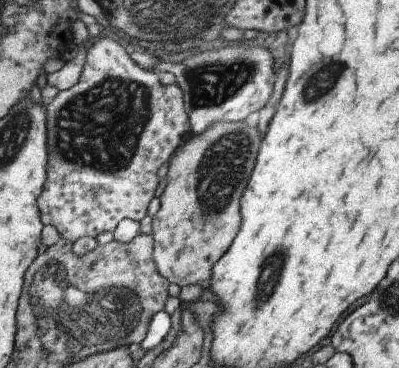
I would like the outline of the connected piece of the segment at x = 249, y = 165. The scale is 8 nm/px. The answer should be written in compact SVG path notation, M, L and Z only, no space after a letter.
M213 122L201 134L189 134L182 140L179 148L169 158L168 184L161 199L161 208L153 217L152 236L154 244L154 260L157 271L177 286L197 285L199 282L211 280L214 264L225 254L237 236L237 228L241 222L239 198L245 190L245 184L255 166L255 158L262 139L258 128L247 126L241 122Z

